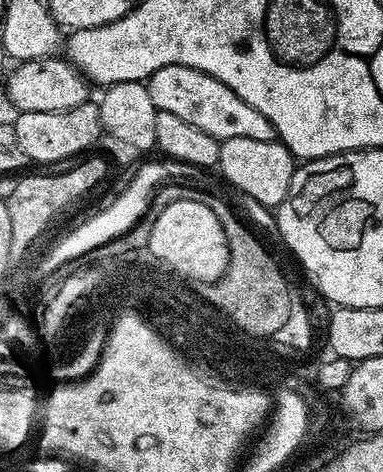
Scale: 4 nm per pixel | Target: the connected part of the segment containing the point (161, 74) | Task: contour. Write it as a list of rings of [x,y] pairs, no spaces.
[[[169,64],[165,68],[157,68],[145,82],[149,96],[153,96],[153,104],[159,112],[170,112],[185,124],[193,124],[193,128],[201,128],[201,132],[209,132],[219,143],[225,140],[265,140],[276,141],[277,135],[273,124],[257,112],[233,88],[221,84],[213,76],[201,72],[197,68],[189,68],[181,64]]]

